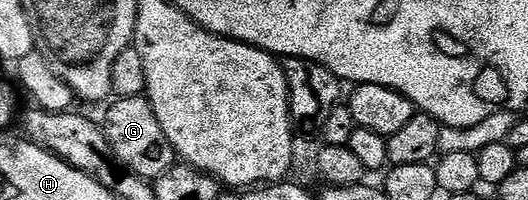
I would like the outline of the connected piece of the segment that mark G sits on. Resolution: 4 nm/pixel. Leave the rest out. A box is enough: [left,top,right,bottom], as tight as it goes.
[102,96,178,182]

